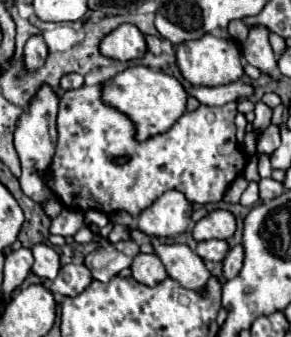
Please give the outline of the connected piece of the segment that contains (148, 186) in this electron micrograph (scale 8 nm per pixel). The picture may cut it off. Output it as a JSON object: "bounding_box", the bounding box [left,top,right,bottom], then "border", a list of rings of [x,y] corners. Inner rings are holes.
{"bounding_box":[49,87,247,217],"border":[[[79,87],[67,91],[59,101],[59,117],[57,117],[57,151],[51,163],[51,181],[49,187],[53,187],[55,195],[61,199],[61,203],[69,209],[79,211],[101,211],[105,215],[127,211],[133,217],[137,217],[145,207],[149,207],[157,197],[161,197],[169,189],[181,191],[189,203],[219,203],[223,195],[227,193],[229,185],[243,173],[247,159],[241,151],[237,137],[235,137],[235,115],[237,115],[237,101],[221,105],[221,107],[199,107],[197,111],[183,113],[177,123],[161,133],[155,135],[143,143],[135,139],[135,127],[121,111],[105,105],[101,101],[101,87]],[[127,155],[129,161],[121,167],[111,163],[111,157]]]}

